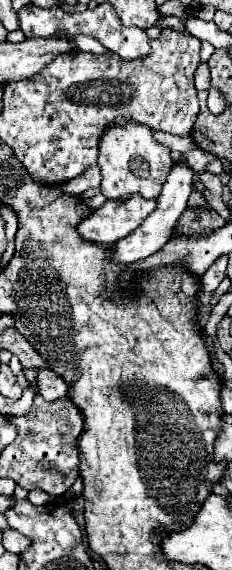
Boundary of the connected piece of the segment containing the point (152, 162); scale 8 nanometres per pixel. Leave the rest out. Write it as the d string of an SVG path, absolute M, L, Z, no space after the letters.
M117 120L117 124L109 124L109 128L105 128L105 132L101 134L97 164L99 164L101 176L103 176L101 194L105 198L117 200L117 198L127 198L131 194L141 194L143 198L157 198L161 194L161 186L165 182L165 176L167 176L173 160L171 160L171 150L153 138L151 128L141 126L141 124L129 124L129 120Z

